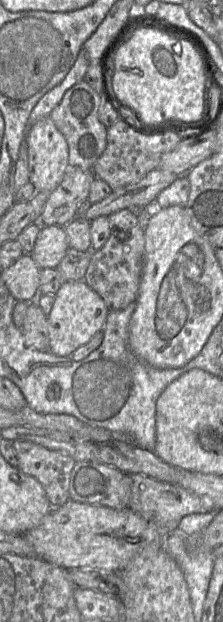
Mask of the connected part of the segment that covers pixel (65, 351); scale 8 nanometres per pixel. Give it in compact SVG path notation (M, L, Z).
M84 280L65 281L55 293L54 304L47 316L48 350L56 356L70 356L104 328L108 312L104 300Z

